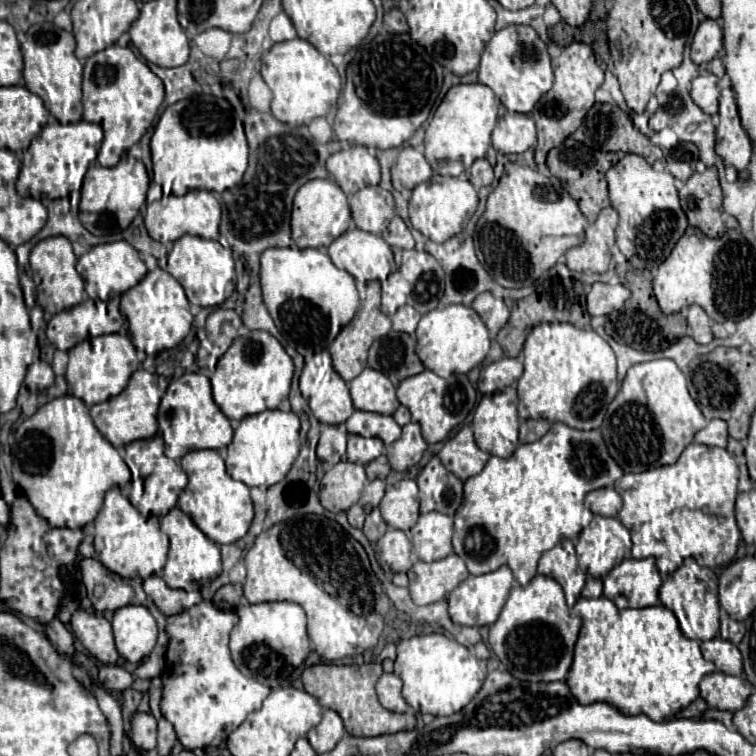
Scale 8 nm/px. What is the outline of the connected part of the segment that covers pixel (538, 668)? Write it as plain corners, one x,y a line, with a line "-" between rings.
534,576
528,586
514,586
510,596
498,616
498,620
490,626
490,648
498,656
500,666
510,672
514,678
524,682
556,682
566,680
566,674
572,666
572,650
576,644
582,623
570,616
570,610
564,600
564,592
560,584
550,576

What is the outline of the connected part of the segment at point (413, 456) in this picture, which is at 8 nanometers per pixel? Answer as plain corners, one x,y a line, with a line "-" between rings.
410,422
402,428
402,436
392,442
388,448
386,448
386,456
390,460
390,466
392,470
408,470
410,466
418,464
424,450
426,450
426,442
420,434
420,424
418,422

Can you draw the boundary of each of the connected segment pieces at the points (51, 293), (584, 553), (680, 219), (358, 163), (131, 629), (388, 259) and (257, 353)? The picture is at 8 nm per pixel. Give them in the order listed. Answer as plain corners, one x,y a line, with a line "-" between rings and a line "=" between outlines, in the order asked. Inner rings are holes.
52,236
46,240
40,240
29,257
31,276
38,286
38,296
36,302
38,306
42,306
44,310
56,314
60,310
72,308
76,304
82,302
82,294
84,294
84,280
80,278
80,274
76,272
76,256
72,252
70,240
64,236
=
594,516
580,532
574,552
582,572
604,578
632,547
630,531
615,517
=
626,154
606,172
610,202
616,208
620,222
616,228
616,244
626,260
638,270
656,272
670,256
676,242
688,228
686,214
680,208
676,178
662,165
650,165
642,156
=
350,146
328,158
326,170
332,174
344,194
354,194
380,182
380,164
366,146
=
146,606
118,608
114,612
112,630
118,654
132,664
146,660
158,638
156,620
=
348,230
328,246
332,262
352,274
364,286
370,280
386,280
392,272
392,250
376,234
364,230
=
252,330
250,334
238,336
234,340
228,352
218,360
210,382
214,402
220,406
224,416
230,420
242,420
244,416
278,408
278,404
290,392
292,376
294,364
282,344
268,332

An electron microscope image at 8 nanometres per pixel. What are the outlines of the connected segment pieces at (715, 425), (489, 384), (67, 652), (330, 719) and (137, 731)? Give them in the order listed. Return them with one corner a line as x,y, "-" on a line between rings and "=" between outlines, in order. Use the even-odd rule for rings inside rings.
710,420
706,428
702,428
696,436
696,444
706,444
706,446
720,446
726,448
728,432
726,432
726,422
724,420
=
502,358
480,370
478,390
482,394
492,394
506,386
514,386
522,374
522,364
518,358
=
54,618
52,622
44,624
44,634
50,640
50,644
58,650
58,654
62,656
74,656
76,654
76,646
74,646
74,634
58,620
=
324,710
322,722
308,732
308,742
318,754
322,754
330,752
342,738
342,734
344,734
342,718
334,710
=
142,712
134,714
132,744
142,752
150,752
156,748
156,720
152,714
142,714

